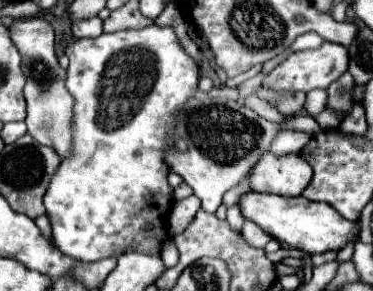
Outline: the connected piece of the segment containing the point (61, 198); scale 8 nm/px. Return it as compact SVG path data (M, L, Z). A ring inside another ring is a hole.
M151 25L151 27L145 27L145 29L127 29L127 31L117 31L117 33L101 33L95 39L77 39L73 45L69 45L65 49L65 55L71 61L69 69L67 69L67 91L75 99L73 119L71 119L73 145L71 145L71 155L67 159L61 159L61 163L59 163L59 167L57 167L49 187L47 187L47 193L43 197L43 203L45 203L45 209L47 209L47 217L49 217L49 223L51 223L51 231L53 231L53 243L65 255L69 255L73 259L79 259L79 261L99 261L99 259L113 257L113 255L123 255L123 253L129 253L129 251L153 255L157 251L157 243L159 243L159 253L161 253L165 241L171 239L171 235L157 237L153 233L153 227L165 223L165 215L171 211L171 205L173 205L173 187L167 183L169 167L163 161L163 157L165 157L165 149L163 147L171 145L171 139L175 135L177 121L173 117L187 103L187 99L193 97L195 91L197 91L197 85L199 85L197 63L183 51L183 47L179 45L173 29L159 27L159 25ZM147 207L155 207L161 215L137 215L137 213L145 211Z

